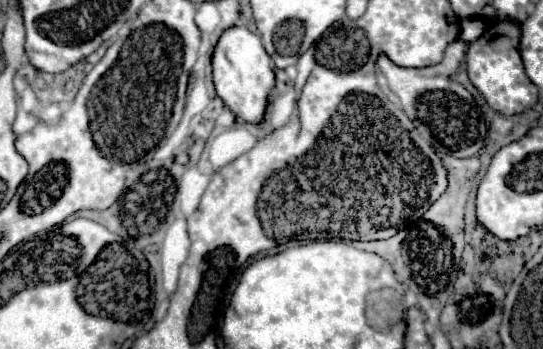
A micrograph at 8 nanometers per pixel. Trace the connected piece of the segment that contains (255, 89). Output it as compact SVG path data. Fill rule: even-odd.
M228 28L218 40L218 46L212 56L212 66L216 94L234 112L234 116L250 124L264 122L268 96L276 86L276 76L270 64L270 56L264 50L260 38L246 28Z

